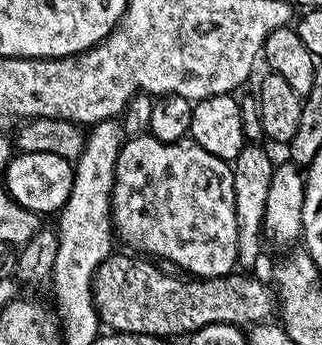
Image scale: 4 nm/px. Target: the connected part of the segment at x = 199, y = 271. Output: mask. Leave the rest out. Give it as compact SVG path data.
M148 132L130 137L118 152L114 169L112 229L120 241L122 238L127 245L137 249L134 251L144 252L157 260L166 258L182 266L186 275L202 279L234 273L237 266L237 225L232 165L211 156L207 148L192 140L164 143Z

